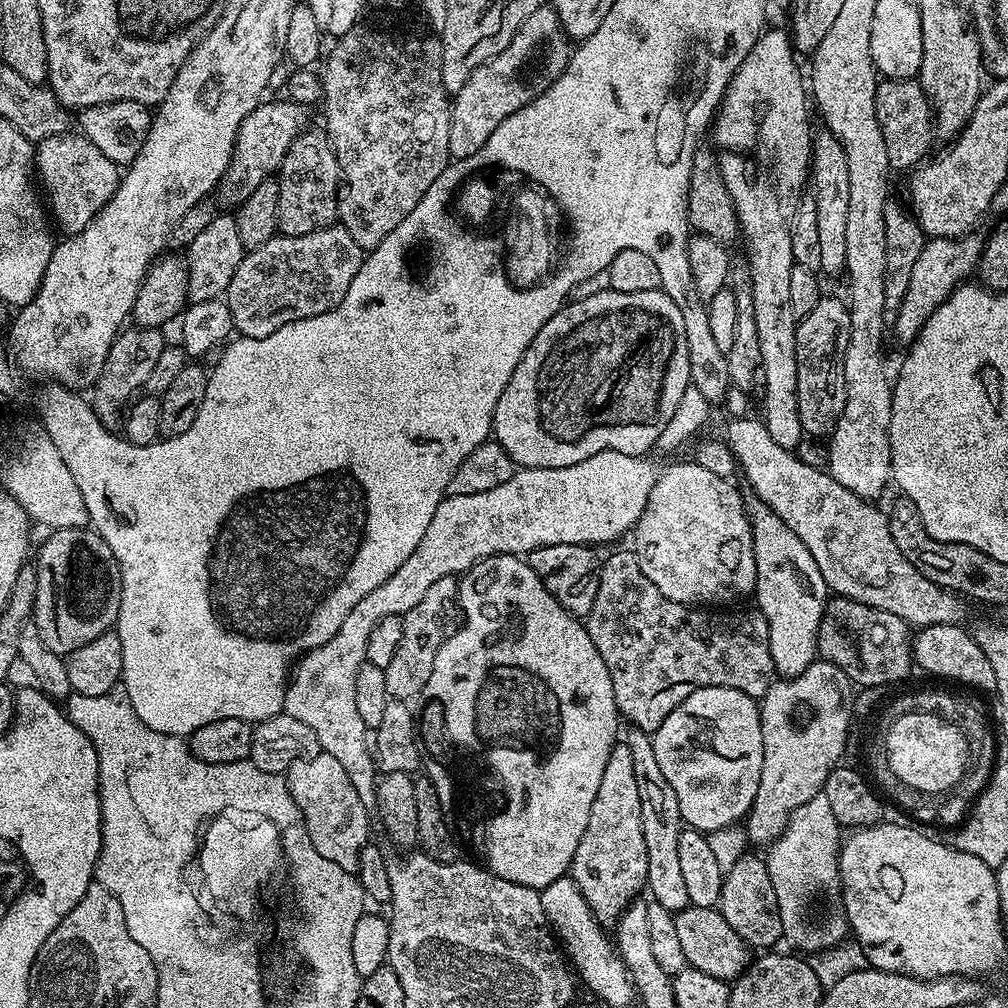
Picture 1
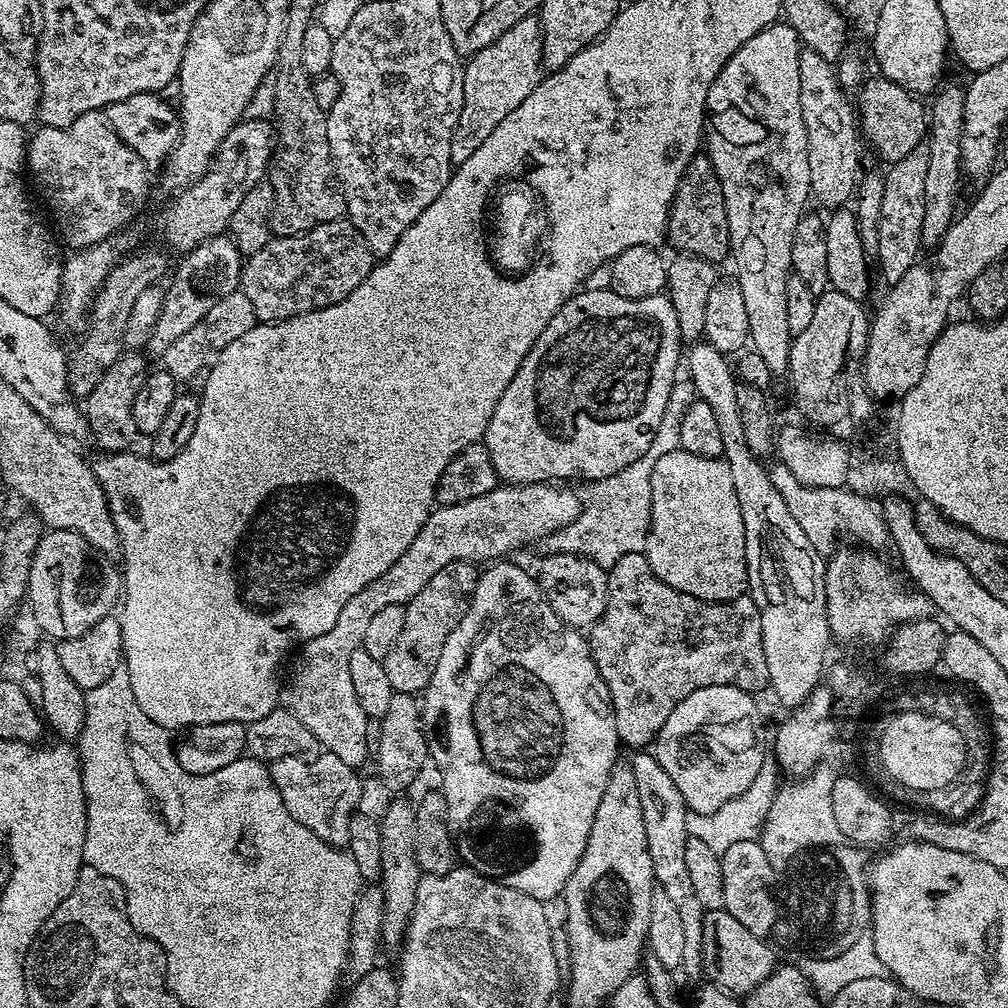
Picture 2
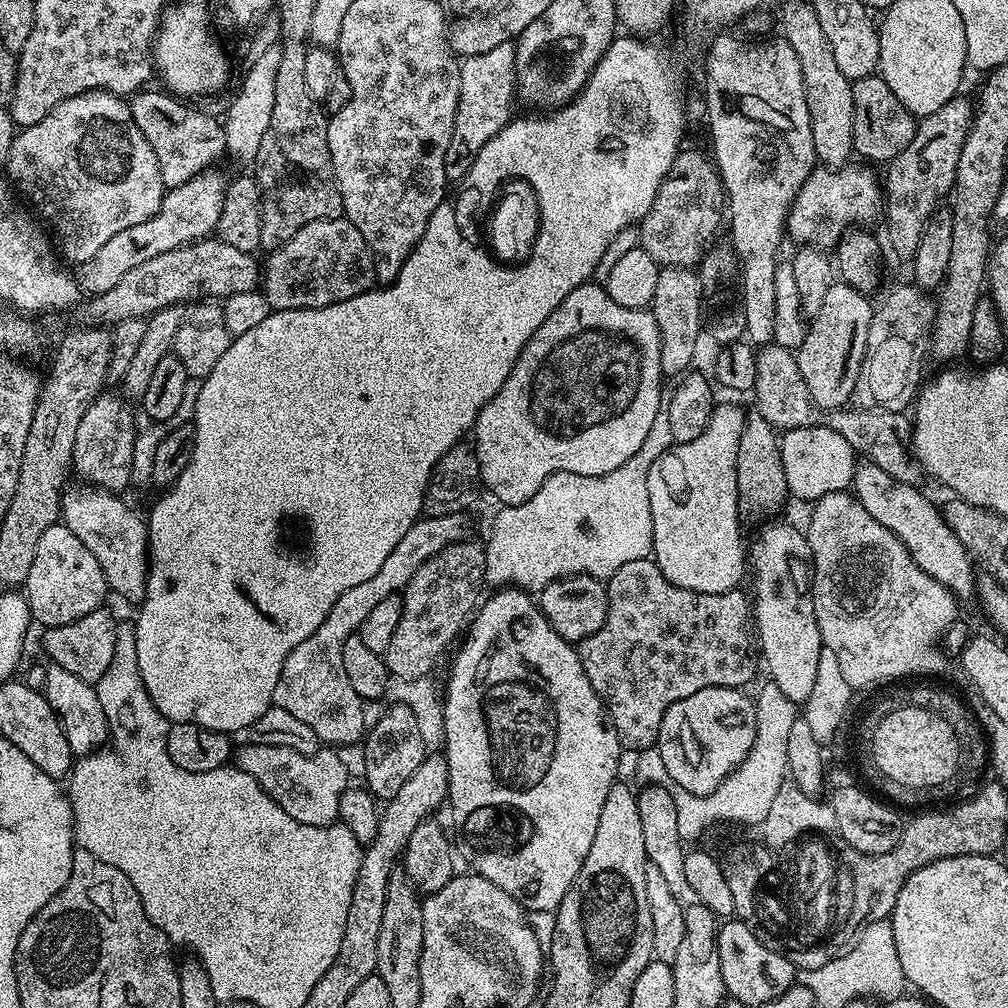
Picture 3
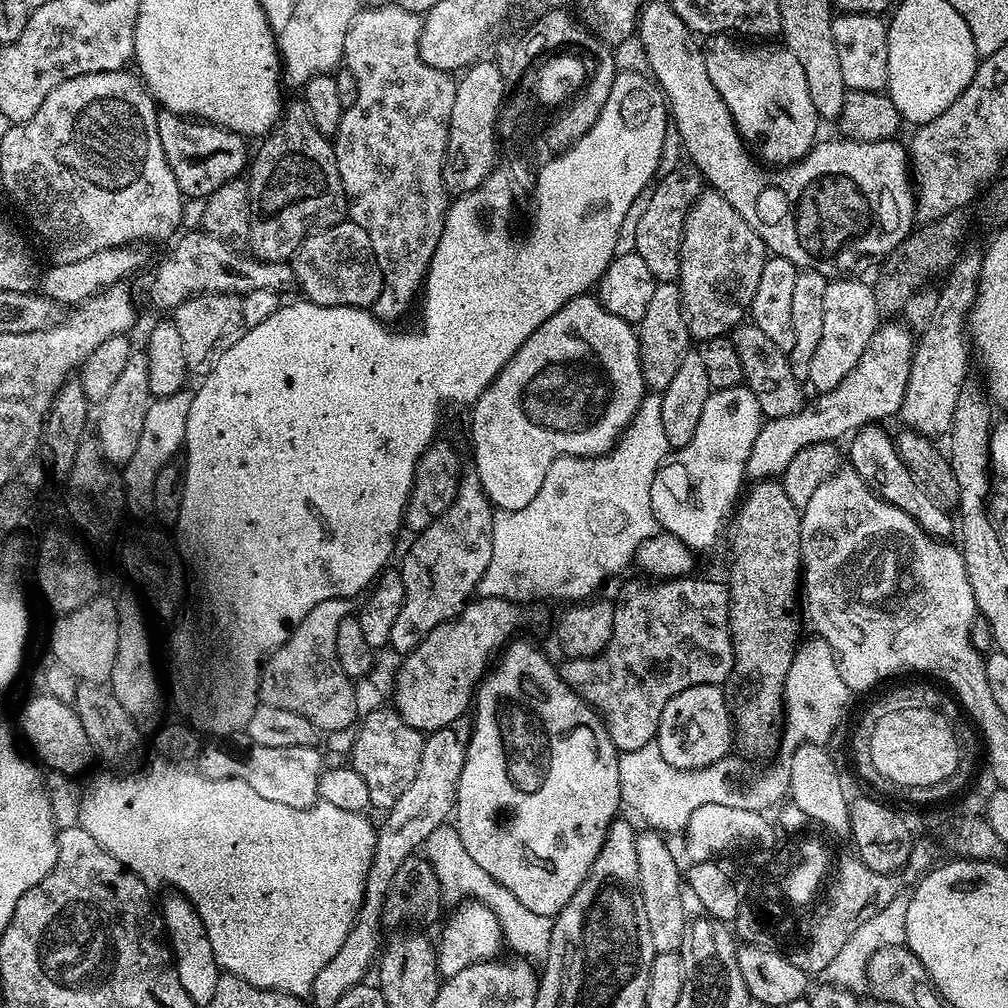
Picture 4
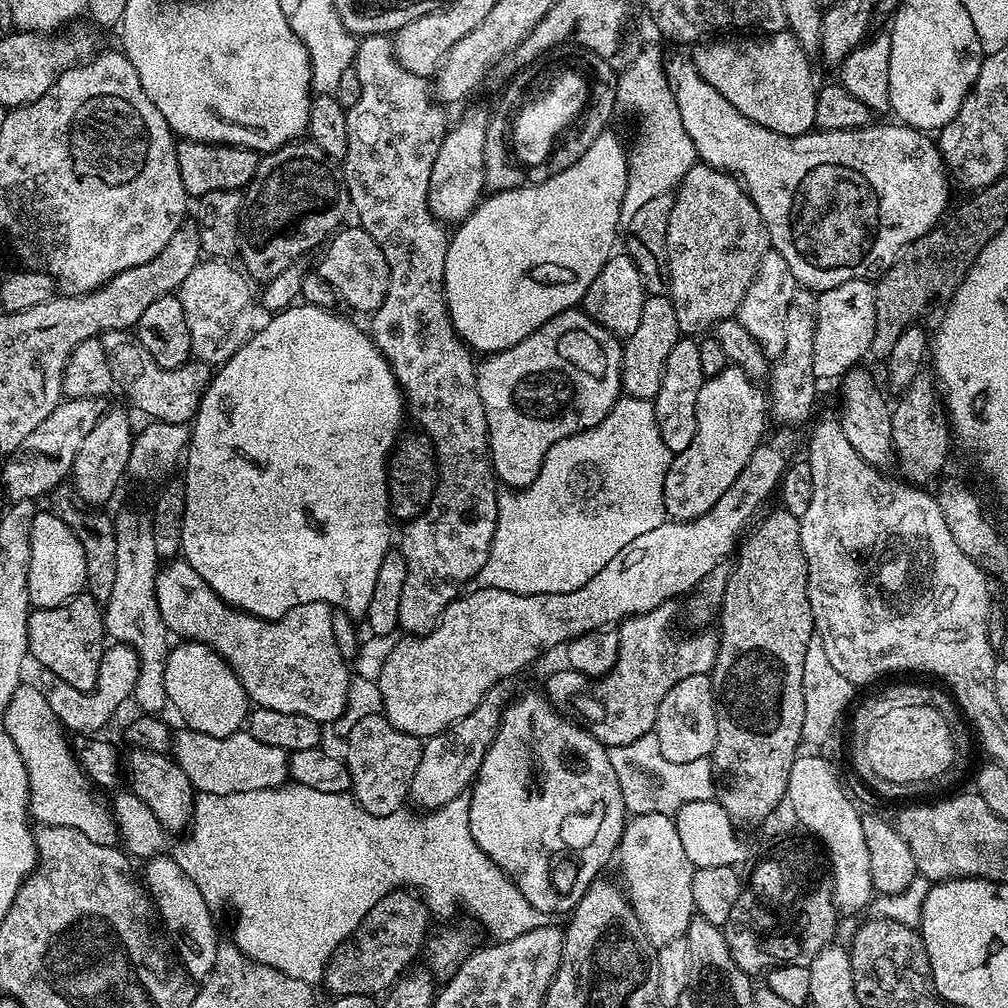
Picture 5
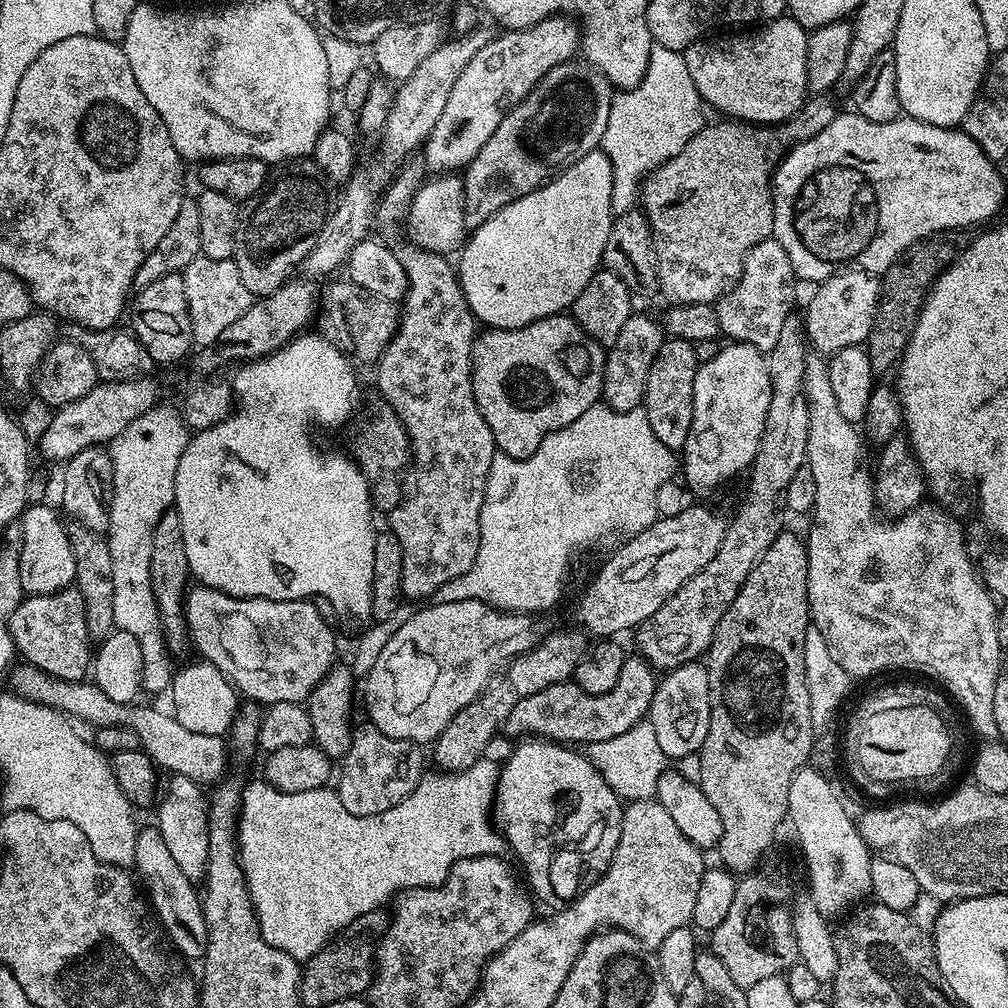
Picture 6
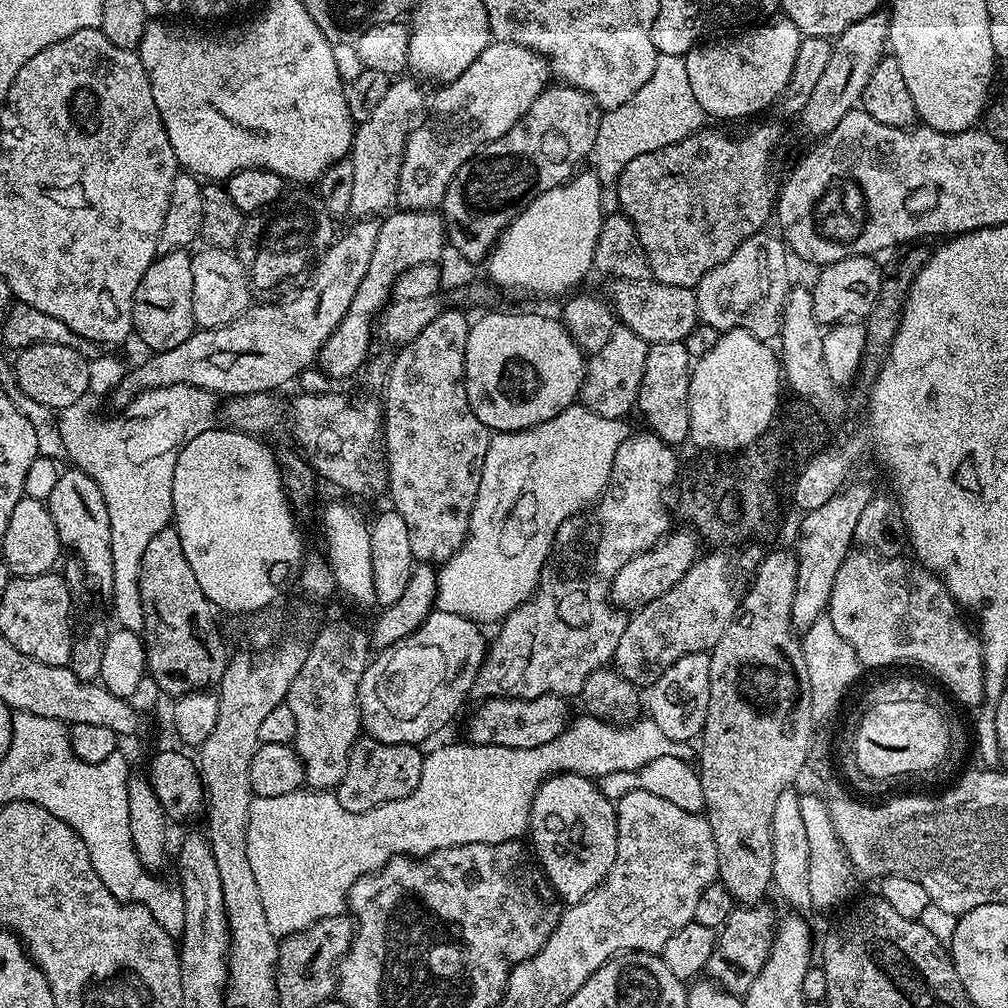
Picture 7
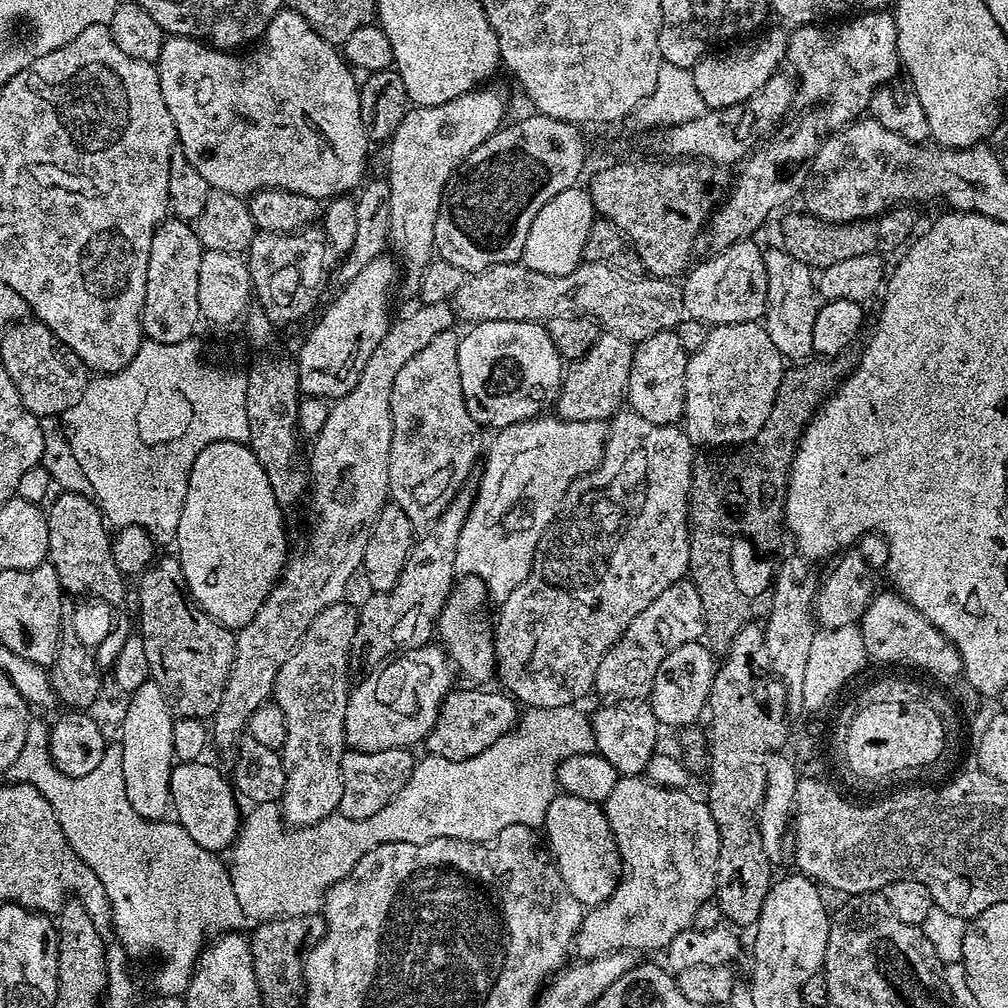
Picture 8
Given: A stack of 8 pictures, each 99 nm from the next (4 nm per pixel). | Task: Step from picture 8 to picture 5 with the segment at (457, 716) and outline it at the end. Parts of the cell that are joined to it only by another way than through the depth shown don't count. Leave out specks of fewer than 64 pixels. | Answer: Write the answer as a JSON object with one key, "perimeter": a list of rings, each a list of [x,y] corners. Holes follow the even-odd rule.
{"perimeter":[[[669,602],[662,606],[658,606],[654,610],[650,610],[649,612],[638,612],[635,616],[629,616],[628,619],[620,621],[618,625],[618,631],[620,633],[620,637],[618,638],[618,654],[616,655],[616,661],[611,670],[609,670],[604,676],[593,678],[586,674],[582,674],[581,672],[576,672],[570,667],[561,666],[557,672],[550,673],[548,681],[542,685],[542,691],[544,695],[547,696],[548,701],[552,703],[553,706],[562,713],[562,715],[575,720],[578,724],[581,724],[591,736],[598,738],[598,742],[602,742],[604,747],[607,749],[626,746],[630,742],[635,742],[638,738],[642,738],[643,735],[651,733],[656,727],[658,706],[662,706],[662,698],[666,698],[666,694],[670,694],[672,687],[674,687],[682,678],[690,678],[690,674],[702,674],[703,676],[709,675],[714,666],[714,662],[718,658],[718,650],[720,649],[720,638],[715,631],[706,632],[710,630],[692,630],[696,632],[690,633],[689,636],[683,636],[683,634],[676,629],[676,606],[675,603]]]}

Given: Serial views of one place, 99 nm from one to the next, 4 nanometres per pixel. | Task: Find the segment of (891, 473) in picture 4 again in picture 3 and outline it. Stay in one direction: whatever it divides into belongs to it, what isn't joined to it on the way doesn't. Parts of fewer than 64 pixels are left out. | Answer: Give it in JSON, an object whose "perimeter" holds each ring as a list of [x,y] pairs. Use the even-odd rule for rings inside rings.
{"perimeter":[[[875,462],[857,463],[856,473],[852,479],[851,491],[856,500],[866,506],[870,518],[882,522],[906,546],[914,562],[930,578],[942,582],[956,597],[957,601],[973,599],[976,596],[977,573],[972,573],[973,557],[969,556],[966,546],[958,542],[958,534],[950,530],[944,520],[943,511],[930,497],[915,484],[907,484],[898,478],[890,478],[886,470],[880,469]]]}

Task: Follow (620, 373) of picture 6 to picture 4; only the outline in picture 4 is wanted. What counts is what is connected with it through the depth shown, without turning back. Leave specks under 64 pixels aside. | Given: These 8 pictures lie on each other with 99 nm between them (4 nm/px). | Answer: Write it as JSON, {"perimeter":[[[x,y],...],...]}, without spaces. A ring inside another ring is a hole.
{"perimeter":[[[657,283],[654,294],[650,297],[650,303],[646,305],[646,315],[638,325],[638,335],[644,387],[653,393],[662,394],[666,386],[670,386],[682,358],[690,351],[690,337],[682,310],[679,283]]]}

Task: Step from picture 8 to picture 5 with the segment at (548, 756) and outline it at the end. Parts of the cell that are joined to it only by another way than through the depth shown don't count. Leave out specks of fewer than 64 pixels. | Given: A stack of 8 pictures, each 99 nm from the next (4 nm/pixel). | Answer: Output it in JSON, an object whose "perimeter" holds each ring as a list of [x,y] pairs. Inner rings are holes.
{"perimeter":[[[651,732],[630,742],[626,746],[608,749],[610,766],[614,766],[614,774],[618,774],[618,786],[622,790],[625,809],[632,816],[641,816],[647,812],[657,812],[672,816],[672,804],[680,800],[680,788],[676,788],[676,772],[680,768],[668,768],[664,764],[666,757],[661,753],[661,742],[657,733]],[[292,784],[282,788],[267,788],[266,790],[250,790],[242,794],[206,794],[199,793],[192,806],[192,823],[186,829],[188,837],[176,844],[176,849],[170,852],[173,860],[186,870],[186,878],[198,886],[202,898],[206,898],[208,907],[219,910],[229,904],[236,911],[236,925],[232,928],[231,939],[238,950],[246,954],[259,964],[270,966],[290,978],[298,978],[302,982],[313,986],[319,985],[324,978],[324,967],[328,960],[338,950],[341,942],[352,933],[358,925],[374,910],[374,902],[386,898],[386,894],[397,890],[415,890],[428,905],[429,913],[433,917],[441,916],[448,920],[456,912],[456,907],[461,904],[486,931],[492,935],[493,941],[499,942],[518,938],[522,934],[530,934],[530,930],[538,930],[550,923],[549,913],[539,912],[516,888],[516,885],[505,876],[503,870],[481,850],[474,836],[470,834],[470,814],[468,813],[468,796],[462,795],[446,802],[441,808],[425,811],[424,816],[411,816],[408,810],[401,810],[389,816],[375,816],[362,810],[351,795],[339,792],[338,794],[322,794],[322,790],[310,790],[301,784]]]}

